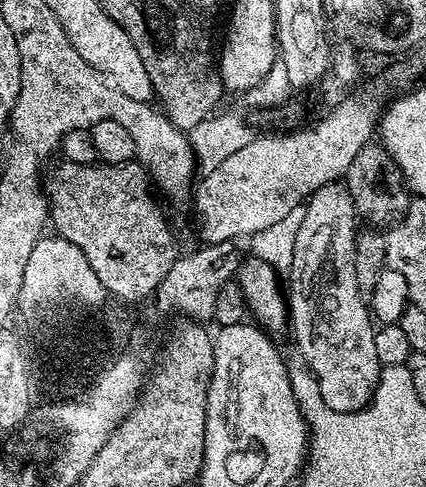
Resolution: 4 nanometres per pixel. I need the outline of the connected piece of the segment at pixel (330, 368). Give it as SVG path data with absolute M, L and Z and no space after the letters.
M346 183L321 186L305 201L305 218L301 218L301 230L297 230L297 242L293 246L293 266L289 273L289 332L295 335L294 351L305 358L309 370L315 375L325 406L338 412L362 410L375 393L381 371L374 345L377 328L373 323L368 301L357 286L357 274L353 274L356 231L355 207Z

